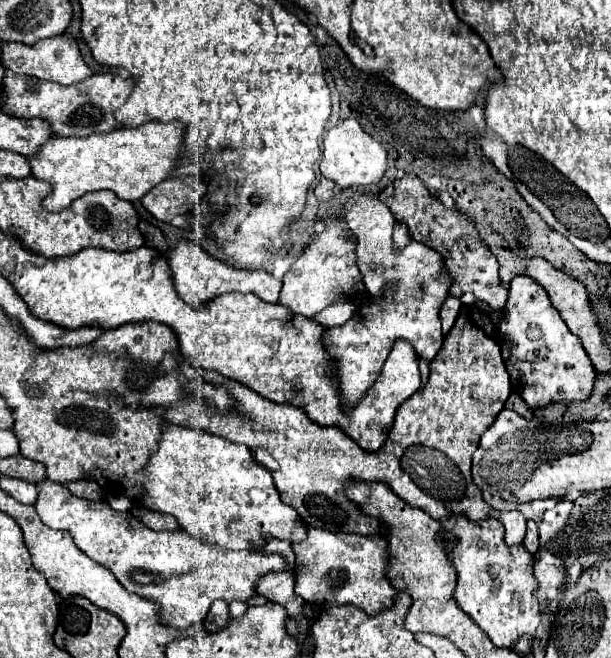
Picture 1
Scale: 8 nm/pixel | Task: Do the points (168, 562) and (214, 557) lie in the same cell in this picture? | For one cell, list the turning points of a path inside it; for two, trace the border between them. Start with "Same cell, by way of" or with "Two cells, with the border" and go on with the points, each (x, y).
Same cell, by way of (191, 560)

